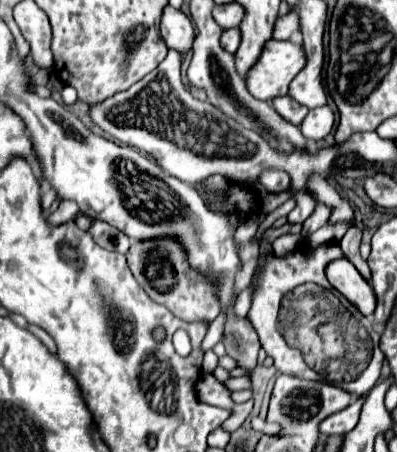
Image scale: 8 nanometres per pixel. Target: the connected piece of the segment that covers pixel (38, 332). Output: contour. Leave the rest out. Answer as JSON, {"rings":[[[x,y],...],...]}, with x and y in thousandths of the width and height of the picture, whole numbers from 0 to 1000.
{"rings":[[[73,717],[73,735],[78,735],[78,739],[88,739],[88,743],[93,743],[93,748],[98,748],[98,752],[103,752],[123,774],[128,774],[128,783],[139,783],[139,757],[134,757],[134,748],[128,748],[113,730],[103,730],[98,721]]]}

